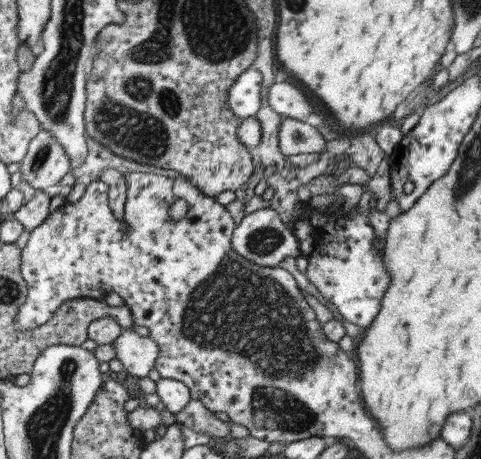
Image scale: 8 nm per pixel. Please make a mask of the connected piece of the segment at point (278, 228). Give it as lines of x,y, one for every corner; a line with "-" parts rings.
273,208
259,209
245,214
241,223
233,229
231,244
237,254
259,266
277,267
285,257
301,255
297,237
290,231
290,227
279,216
281,213

